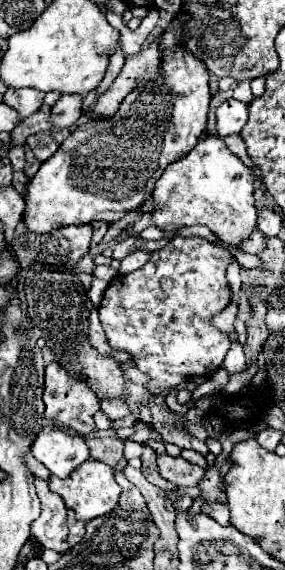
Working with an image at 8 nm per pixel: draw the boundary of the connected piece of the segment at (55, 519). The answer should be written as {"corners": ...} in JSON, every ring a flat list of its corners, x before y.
{"corners":[[36,477,36,493,42,501,42,515,32,523,32,535,46,549,54,549,58,553,68,551,70,547,66,545,68,527,64,501,60,499,60,495,52,493,48,489,48,483,40,477]]}

